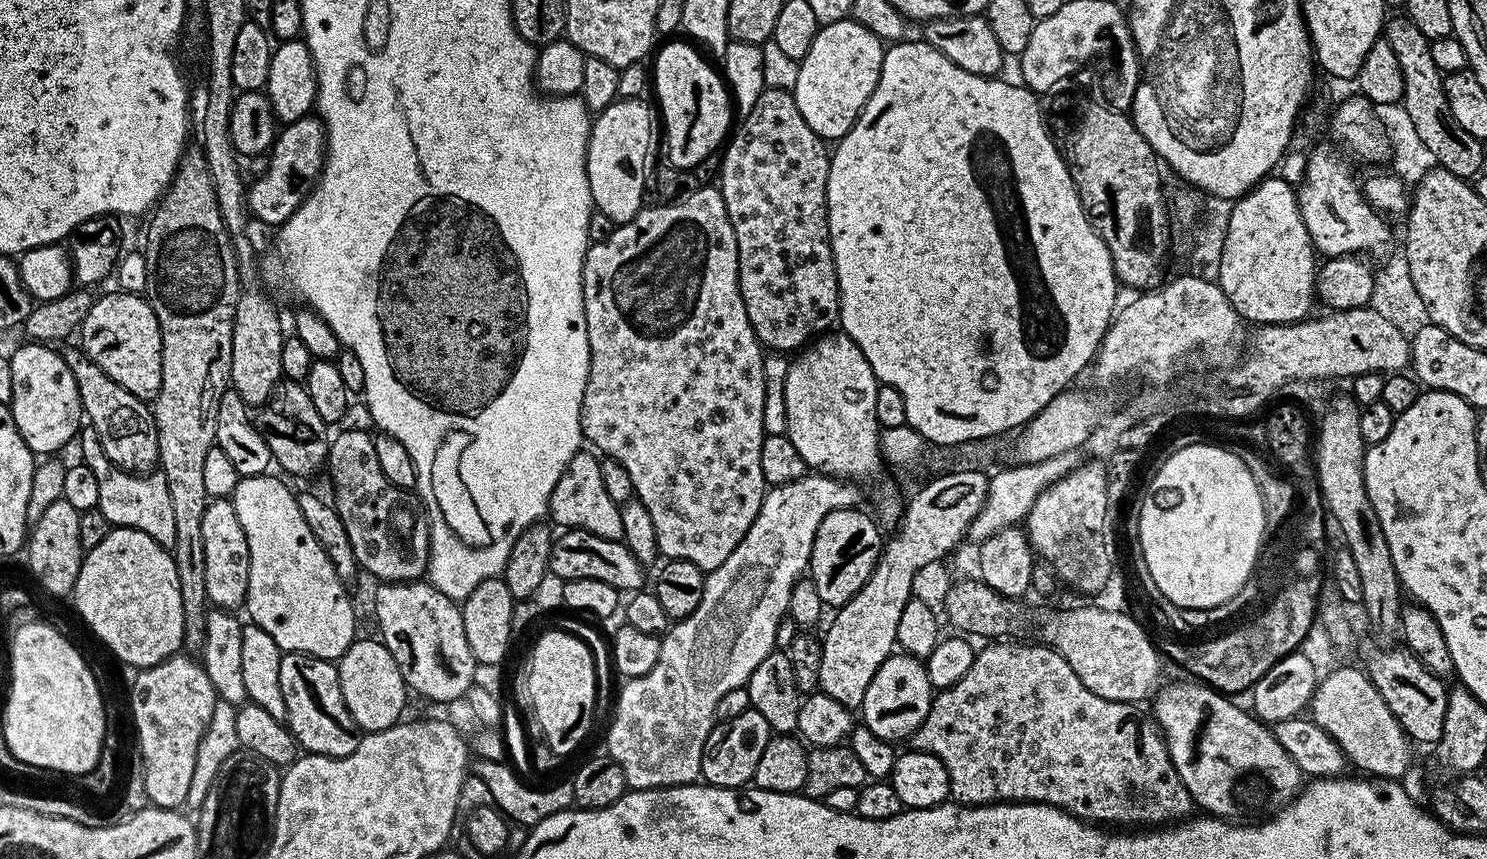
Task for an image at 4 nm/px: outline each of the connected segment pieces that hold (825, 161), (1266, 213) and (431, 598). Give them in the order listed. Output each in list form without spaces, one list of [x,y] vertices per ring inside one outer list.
[[[765,88],[742,119],[740,129],[731,133],[723,149],[718,187],[738,238],[740,293],[746,314],[765,349],[788,354],[791,348],[803,349],[813,338],[827,333],[840,319],[840,283],[828,237],[830,148],[806,126],[795,95],[786,88]]]
[[[1265,178],[1250,192],[1244,193],[1232,205],[1230,222],[1226,230],[1226,242],[1222,246],[1222,262],[1218,283],[1232,308],[1240,317],[1253,325],[1295,324],[1303,320],[1314,305],[1318,256],[1312,247],[1312,239],[1302,222],[1297,193],[1284,180]]]
[[[384,582],[376,592],[379,639],[390,650],[404,683],[428,700],[449,702],[463,697],[476,680],[477,666],[466,642],[461,605],[439,592],[431,582]]]

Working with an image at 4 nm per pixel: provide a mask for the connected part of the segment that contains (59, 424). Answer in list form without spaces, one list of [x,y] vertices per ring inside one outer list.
[[[24,342],[10,356],[14,370],[14,398],[10,405],[12,417],[28,449],[40,458],[62,453],[60,451],[71,440],[73,443],[77,439],[85,419],[74,374],[70,366],[66,366],[63,355],[56,350],[46,344]]]

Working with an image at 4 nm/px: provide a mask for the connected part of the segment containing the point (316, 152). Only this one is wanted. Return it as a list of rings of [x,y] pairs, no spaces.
[[[309,114],[301,120],[283,125],[270,149],[269,168],[253,179],[247,189],[246,207],[249,213],[264,224],[284,224],[316,187],[320,173],[324,170],[325,155],[326,133],[323,123],[315,115]]]

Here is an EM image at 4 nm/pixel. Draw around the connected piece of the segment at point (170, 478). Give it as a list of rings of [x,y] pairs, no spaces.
[[[189,147],[181,155],[180,163],[176,166],[176,175],[168,185],[162,199],[155,205],[151,213],[152,221],[148,224],[148,241],[144,244],[144,284],[148,287],[146,299],[148,305],[154,310],[160,327],[162,338],[162,386],[158,390],[154,403],[151,405],[152,415],[156,418],[156,433],[158,434],[158,450],[160,451],[159,471],[166,478],[166,486],[170,490],[170,506],[174,506],[174,546],[171,548],[172,560],[178,570],[178,586],[182,590],[182,614],[184,615],[184,643],[183,647],[189,653],[196,654],[203,649],[204,635],[206,634],[206,618],[210,611],[208,595],[206,594],[206,549],[202,547],[202,514],[206,514],[209,497],[204,484],[204,464],[206,454],[214,451],[216,443],[216,419],[218,418],[218,402],[222,394],[230,387],[230,346],[234,334],[236,321],[236,307],[240,297],[240,279],[236,269],[236,251],[232,249],[232,237],[228,235],[228,227],[224,225],[222,210],[218,206],[218,198],[214,190],[212,175],[203,151],[199,147]]]

